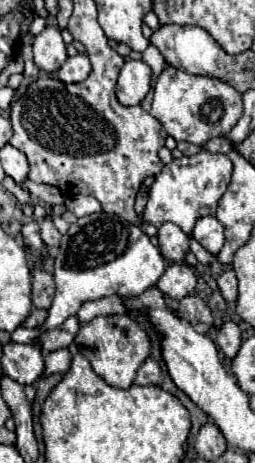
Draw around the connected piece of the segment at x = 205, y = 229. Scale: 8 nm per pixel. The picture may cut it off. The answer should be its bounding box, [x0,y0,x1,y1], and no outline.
[193,215,225,255]

